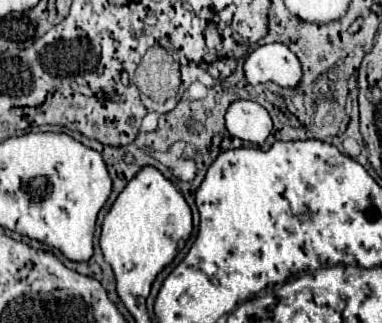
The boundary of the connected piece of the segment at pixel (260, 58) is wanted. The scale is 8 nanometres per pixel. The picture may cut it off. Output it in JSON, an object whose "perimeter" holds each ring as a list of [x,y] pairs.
{"perimeter":[[[265,44],[253,50],[243,64],[250,84],[274,82],[279,86],[297,86],[301,80],[301,64],[285,44]]]}

